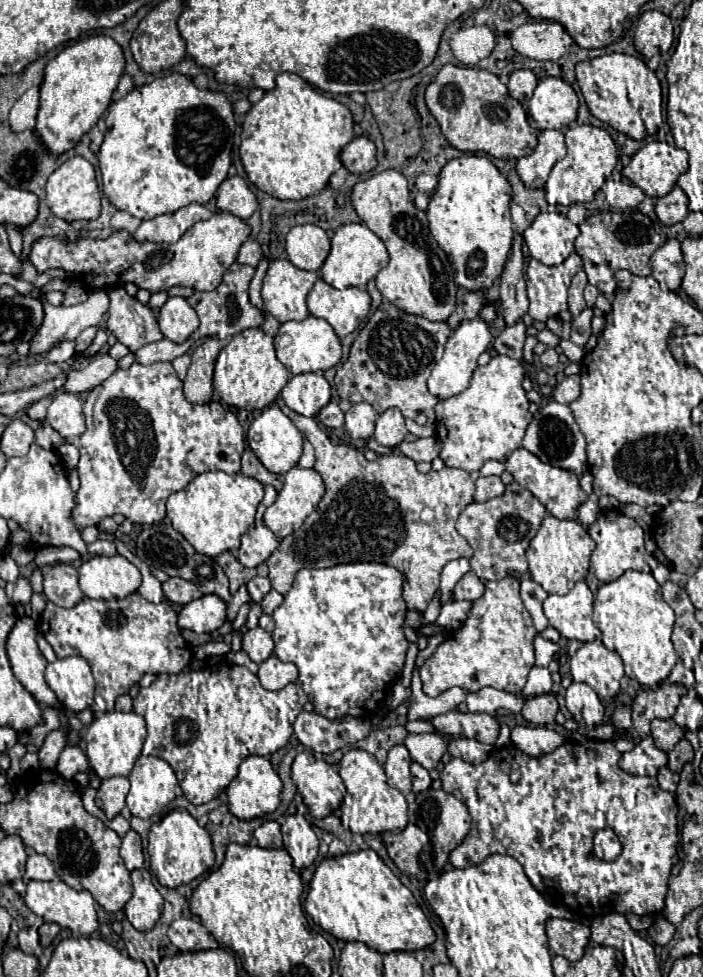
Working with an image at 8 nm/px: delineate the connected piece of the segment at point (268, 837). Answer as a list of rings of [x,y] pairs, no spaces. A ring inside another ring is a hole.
[[[265,822],[255,830],[255,838],[257,844],[261,848],[281,848],[283,840],[281,840],[281,828],[277,822]]]

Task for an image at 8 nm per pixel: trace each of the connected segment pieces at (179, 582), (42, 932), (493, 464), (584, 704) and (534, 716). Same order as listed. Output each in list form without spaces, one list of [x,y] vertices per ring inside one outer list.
[[[169,578],[167,582],[163,582],[163,594],[173,604],[187,604],[201,596],[199,588],[193,582],[187,582],[183,578]]]
[[[44,923],[38,929],[40,944],[43,948],[49,947],[60,931],[60,926],[55,923]]]
[[[487,460],[479,472],[483,476],[501,476],[505,472],[505,464],[497,462],[497,460]]]
[[[573,682],[567,688],[565,706],[567,706],[569,714],[573,716],[573,720],[579,726],[585,726],[587,730],[591,730],[603,722],[605,708],[603,708],[599,696],[595,694],[595,690],[583,682]]]
[[[541,694],[525,702],[521,716],[535,726],[551,726],[555,724],[555,714],[559,710],[557,698],[553,694]]]

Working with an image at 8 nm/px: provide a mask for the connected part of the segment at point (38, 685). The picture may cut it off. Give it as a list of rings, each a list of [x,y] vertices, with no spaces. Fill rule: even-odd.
[[[27,616],[19,618],[7,638],[7,656],[11,662],[13,674],[39,704],[63,710],[67,716],[75,716],[75,712],[65,710],[61,706],[61,702],[55,698],[55,692],[47,686],[43,678],[47,660],[37,648],[35,636],[37,636],[37,622]]]

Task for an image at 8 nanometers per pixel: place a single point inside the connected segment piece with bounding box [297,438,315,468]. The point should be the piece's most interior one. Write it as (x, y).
(307, 460)

